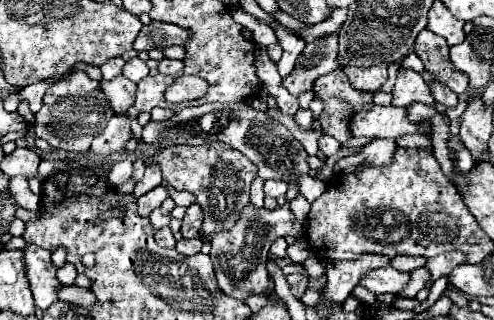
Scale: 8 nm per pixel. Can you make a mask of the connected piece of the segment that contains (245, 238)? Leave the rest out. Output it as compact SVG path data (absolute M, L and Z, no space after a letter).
M289 185L286 192L288 202L284 206L278 206L274 210L256 208L254 204L248 204L246 210L240 212L236 224L230 230L218 232L210 238L212 250L210 258L214 262L214 272L218 280L218 288L232 298L246 300L250 294L266 294L268 292L268 270L266 270L266 254L276 238L292 234L294 238L302 238L304 224L294 218L290 212L290 200L298 194L296 185Z

